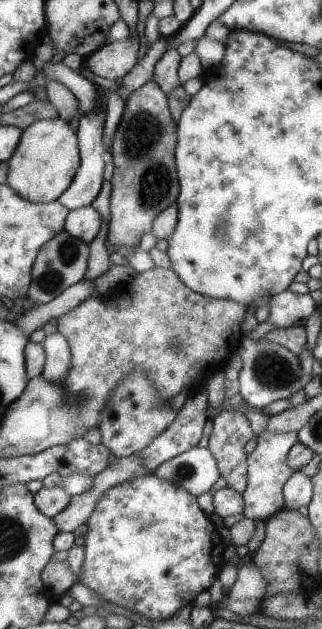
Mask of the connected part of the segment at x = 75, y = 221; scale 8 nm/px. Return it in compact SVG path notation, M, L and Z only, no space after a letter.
M91 204L70 211L65 221L64 230L74 238L90 244L98 234L101 214Z

